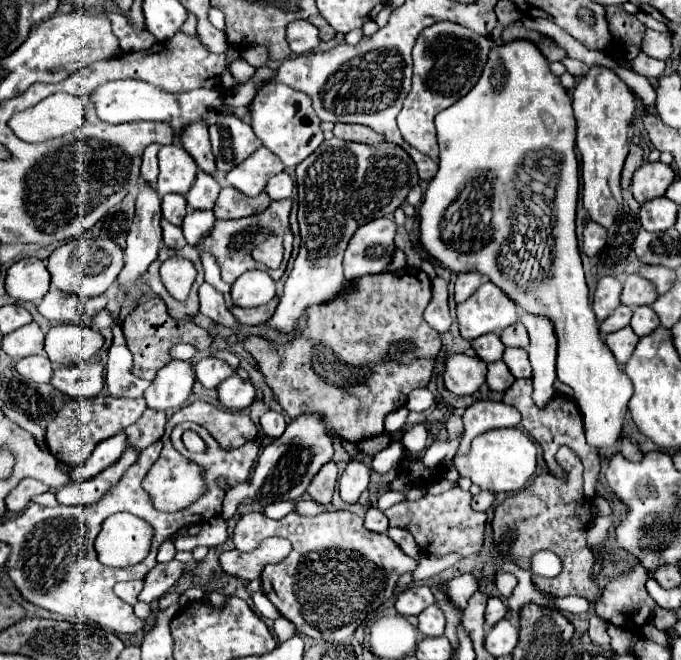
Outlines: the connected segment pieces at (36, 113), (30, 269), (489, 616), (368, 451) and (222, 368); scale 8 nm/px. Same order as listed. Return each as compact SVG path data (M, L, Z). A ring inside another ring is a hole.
M58 92L12 116L8 124L18 138L26 142L42 142L74 132L80 124L78 120L84 120L82 100L72 94Z
M22 258L6 272L6 292L14 300L40 302L50 286L50 272L40 258Z
M488 598L488 606L486 606L486 612L484 612L486 626L492 628L496 622L500 622L506 616L506 612L508 612L506 604L500 598Z
M384 432L384 434L378 434L376 438L366 438L362 442L358 442L358 452L364 454L364 456L374 456L376 452L380 452L382 448L386 448L386 444L390 442L390 436Z
M204 358L196 364L196 378L202 382L204 388L216 388L232 374L234 370L230 368L230 364L218 358Z

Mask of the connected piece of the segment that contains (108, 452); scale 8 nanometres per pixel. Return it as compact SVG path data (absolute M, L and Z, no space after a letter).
M116 434L112 438L106 438L104 442L100 442L100 446L94 448L92 456L82 466L72 470L72 480L84 482L88 478L94 478L96 474L100 474L102 470L112 466L116 460L120 460L120 456L126 452L126 448L128 448L128 444L126 444L124 434Z

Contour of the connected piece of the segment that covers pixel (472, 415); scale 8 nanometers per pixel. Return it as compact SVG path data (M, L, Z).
M494 400L474 402L464 412L464 438L458 446L458 454L468 454L472 438L494 428L514 428L520 424L520 412L514 406Z

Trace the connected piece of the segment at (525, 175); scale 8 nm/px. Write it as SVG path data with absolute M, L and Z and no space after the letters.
M528 40L506 42L490 50L478 84L454 106L436 116L440 170L432 178L420 206L420 242L424 250L454 272L480 272L500 286L522 310L548 316L558 336L558 380L574 390L580 406L588 444L610 450L622 434L624 414L632 396L632 382L620 370L604 344L594 318L584 280L578 238L578 158L576 118L572 100L560 78L550 72L550 62Z

